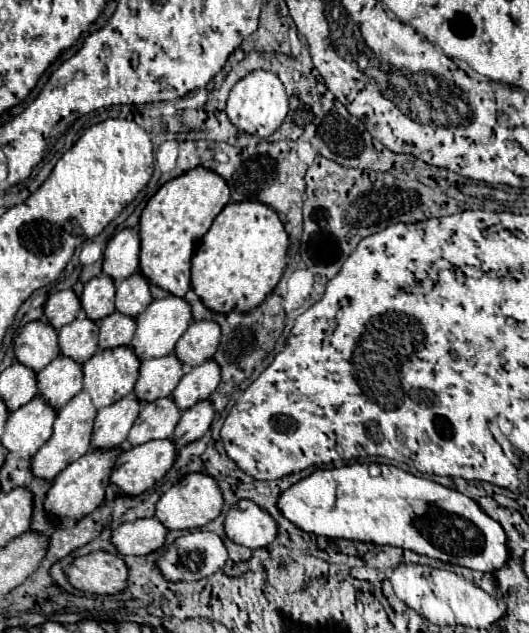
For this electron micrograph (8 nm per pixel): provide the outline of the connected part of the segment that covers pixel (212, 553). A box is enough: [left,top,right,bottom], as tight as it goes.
[157,531,227,581]

